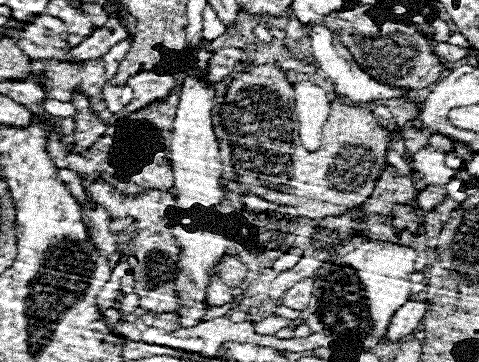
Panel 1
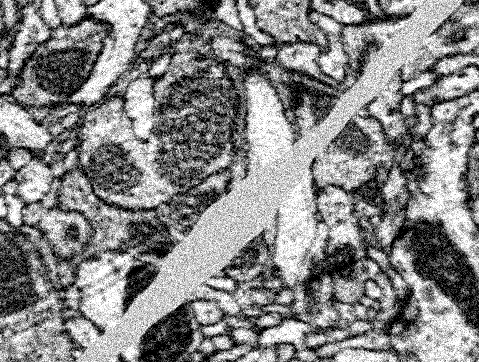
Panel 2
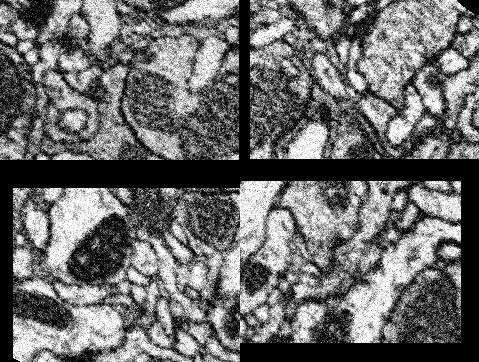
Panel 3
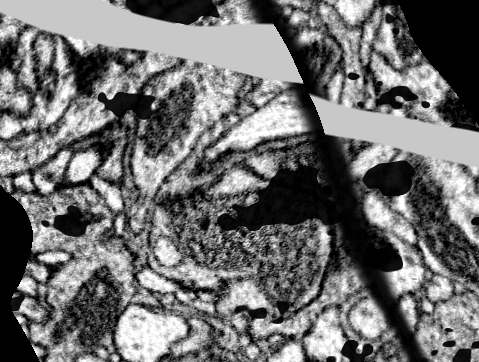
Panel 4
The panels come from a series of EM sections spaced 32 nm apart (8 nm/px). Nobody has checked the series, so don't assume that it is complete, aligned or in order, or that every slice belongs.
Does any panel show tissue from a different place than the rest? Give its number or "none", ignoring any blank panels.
none

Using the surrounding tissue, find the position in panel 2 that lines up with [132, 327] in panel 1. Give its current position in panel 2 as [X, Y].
[378, 318]

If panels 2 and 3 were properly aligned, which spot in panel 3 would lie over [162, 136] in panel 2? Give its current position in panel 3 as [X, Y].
[206, 104]

